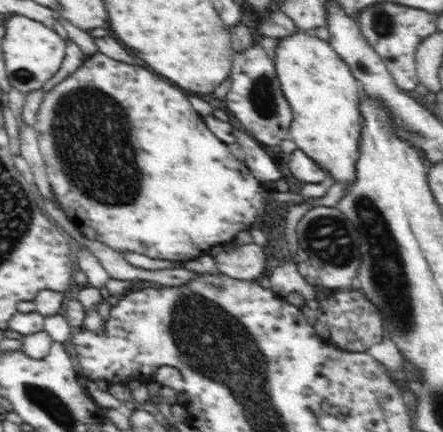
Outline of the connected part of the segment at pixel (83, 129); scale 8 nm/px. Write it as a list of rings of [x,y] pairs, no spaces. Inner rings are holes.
[[[100,52],[87,57],[74,74],[70,74],[68,78],[64,78],[60,84],[56,84],[52,90],[44,94],[40,110],[36,113],[34,130],[38,134],[38,146],[40,146],[40,152],[42,152],[44,162],[46,162],[48,182],[52,184],[52,190],[56,192],[56,200],[60,202],[62,210],[66,212],[70,222],[76,226],[76,230],[90,240],[103,242],[121,253],[124,250],[136,250],[140,254],[146,254],[150,258],[160,258],[160,260],[192,260],[196,256],[202,256],[212,246],[232,240],[240,230],[249,230],[252,224],[257,224],[258,211],[263,207],[263,196],[268,186],[253,178],[253,175],[248,176],[248,174],[251,174],[249,168],[244,162],[236,159],[230,153],[228,146],[224,142],[220,142],[204,126],[200,114],[196,110],[192,110],[188,96],[182,90],[178,90],[176,86],[168,84],[166,80],[154,76],[146,68],[124,64],[124,62],[114,60]]]

